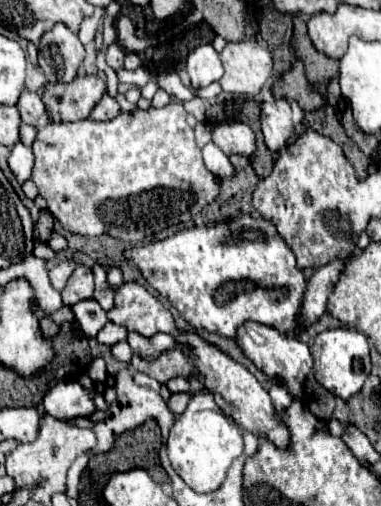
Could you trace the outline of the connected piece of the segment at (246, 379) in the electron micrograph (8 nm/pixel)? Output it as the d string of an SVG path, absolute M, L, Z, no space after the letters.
M190 333L190 345L194 345L192 365L202 375L204 385L214 393L216 405L226 415L230 415L242 429L268 439L278 449L288 449L290 447L290 431L284 425L284 421L276 415L268 391L262 389L258 379L244 365L236 363L220 349L214 349L214 345L206 345L206 341L198 341L198 333Z

